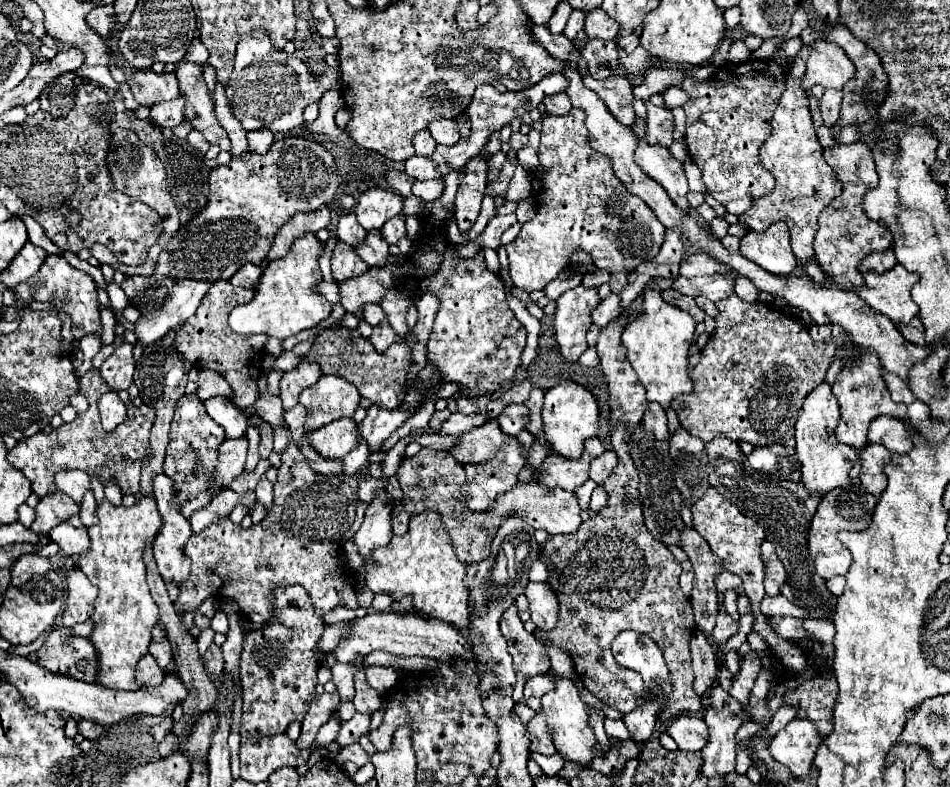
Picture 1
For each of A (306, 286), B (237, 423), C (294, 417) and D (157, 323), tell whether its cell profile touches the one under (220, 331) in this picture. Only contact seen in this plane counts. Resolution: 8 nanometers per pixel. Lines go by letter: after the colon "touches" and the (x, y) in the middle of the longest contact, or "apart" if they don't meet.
A: touches (239, 333)
B: touches (234, 404)
C: apart
D: touches (198, 306)

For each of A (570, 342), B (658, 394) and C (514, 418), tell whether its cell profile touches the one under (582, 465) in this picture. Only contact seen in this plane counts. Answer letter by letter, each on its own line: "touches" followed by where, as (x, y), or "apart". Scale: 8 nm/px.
A: apart
B: apart
C: apart

